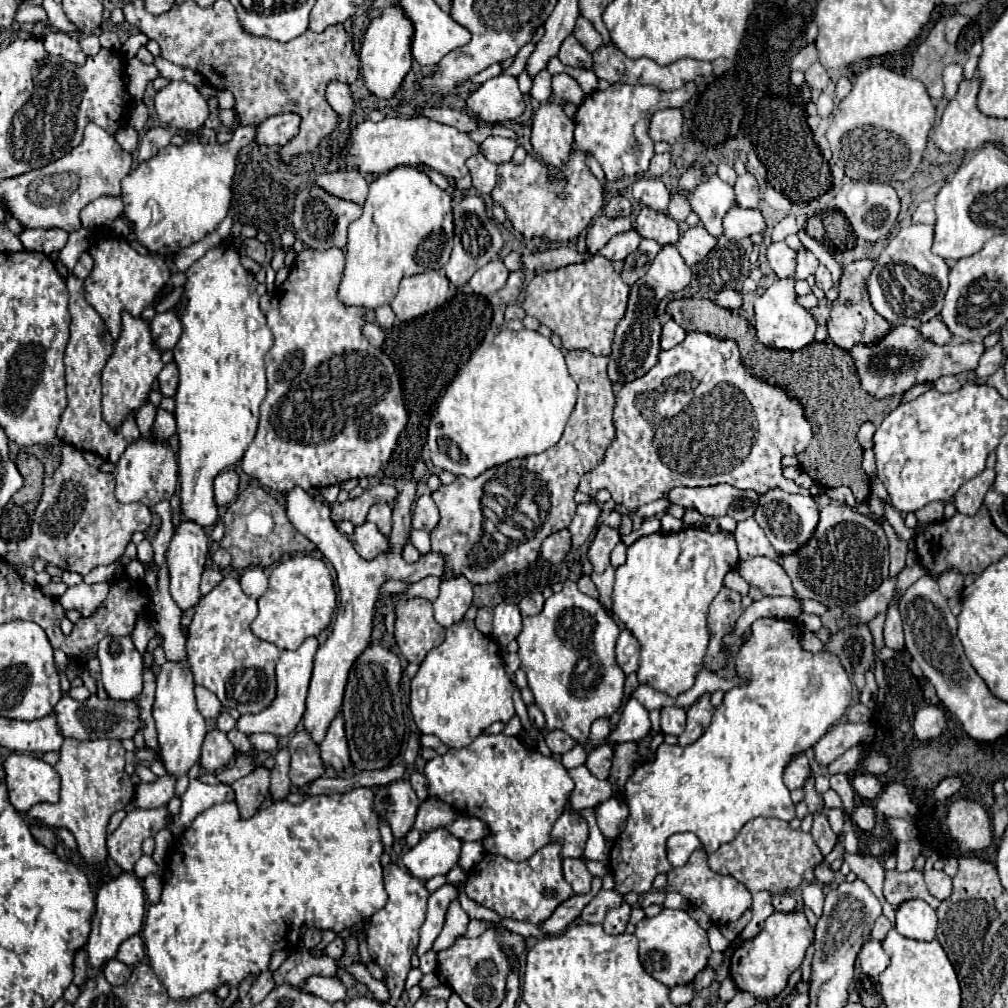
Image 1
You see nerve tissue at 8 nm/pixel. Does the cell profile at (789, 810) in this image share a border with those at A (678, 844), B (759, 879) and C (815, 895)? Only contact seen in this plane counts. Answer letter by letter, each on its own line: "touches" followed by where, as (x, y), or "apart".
A: touches (673, 834)
B: touches (747, 822)
C: apart

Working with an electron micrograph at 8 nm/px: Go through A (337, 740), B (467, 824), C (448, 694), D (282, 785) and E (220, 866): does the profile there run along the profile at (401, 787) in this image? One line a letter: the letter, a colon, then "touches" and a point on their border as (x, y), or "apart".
A: apart
B: apart
C: apart
D: apart
E: touches (372, 805)

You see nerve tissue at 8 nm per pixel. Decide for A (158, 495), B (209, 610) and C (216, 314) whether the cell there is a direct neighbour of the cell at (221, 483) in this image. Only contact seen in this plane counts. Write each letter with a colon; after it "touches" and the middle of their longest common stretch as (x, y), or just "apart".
A: apart
B: apart
C: touches (213, 485)

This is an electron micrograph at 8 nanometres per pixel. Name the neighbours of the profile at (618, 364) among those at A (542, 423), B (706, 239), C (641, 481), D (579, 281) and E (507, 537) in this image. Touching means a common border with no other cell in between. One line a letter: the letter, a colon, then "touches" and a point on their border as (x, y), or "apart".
A: apart
B: touches (681, 256)
C: touches (646, 372)
D: touches (619, 321)
E: touches (607, 371)

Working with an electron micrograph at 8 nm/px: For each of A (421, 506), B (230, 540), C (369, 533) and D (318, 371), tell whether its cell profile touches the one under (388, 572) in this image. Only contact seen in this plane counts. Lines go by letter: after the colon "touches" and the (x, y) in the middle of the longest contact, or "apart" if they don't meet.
A: touches (411, 519)
B: touches (294, 526)
C: touches (362, 556)
D: touches (292, 488)

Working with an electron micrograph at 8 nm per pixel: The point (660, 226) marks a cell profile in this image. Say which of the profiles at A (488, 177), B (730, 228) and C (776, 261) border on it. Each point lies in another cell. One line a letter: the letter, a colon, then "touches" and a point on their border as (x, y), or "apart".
A: apart
B: apart
C: apart

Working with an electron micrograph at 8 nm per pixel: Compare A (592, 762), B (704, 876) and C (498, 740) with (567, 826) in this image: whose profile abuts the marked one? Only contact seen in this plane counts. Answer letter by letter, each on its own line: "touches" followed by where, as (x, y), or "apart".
A: apart
B: apart
C: touches (553, 824)

